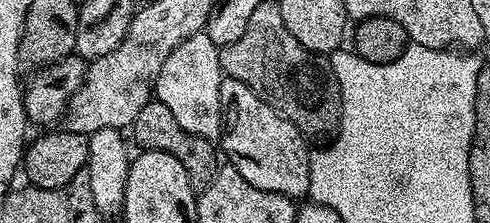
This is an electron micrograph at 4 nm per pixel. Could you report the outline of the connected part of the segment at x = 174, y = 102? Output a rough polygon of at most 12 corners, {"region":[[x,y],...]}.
{"region":[[192,35],[163,61],[156,102],[221,138],[221,52]]}

